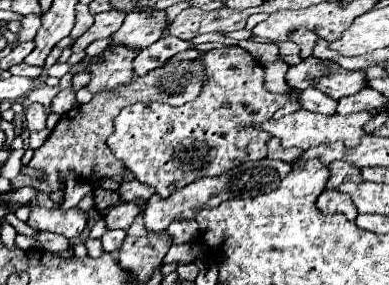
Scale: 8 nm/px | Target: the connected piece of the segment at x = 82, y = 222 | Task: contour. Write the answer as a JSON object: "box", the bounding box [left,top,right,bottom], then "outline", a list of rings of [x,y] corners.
{"box":[28,207,88,239],"outline":[[[30,207],[30,219],[28,225],[36,231],[52,231],[58,235],[64,235],[68,239],[78,237],[88,221],[88,213],[78,209],[78,207],[70,207],[70,209],[46,209],[46,207]]]}

